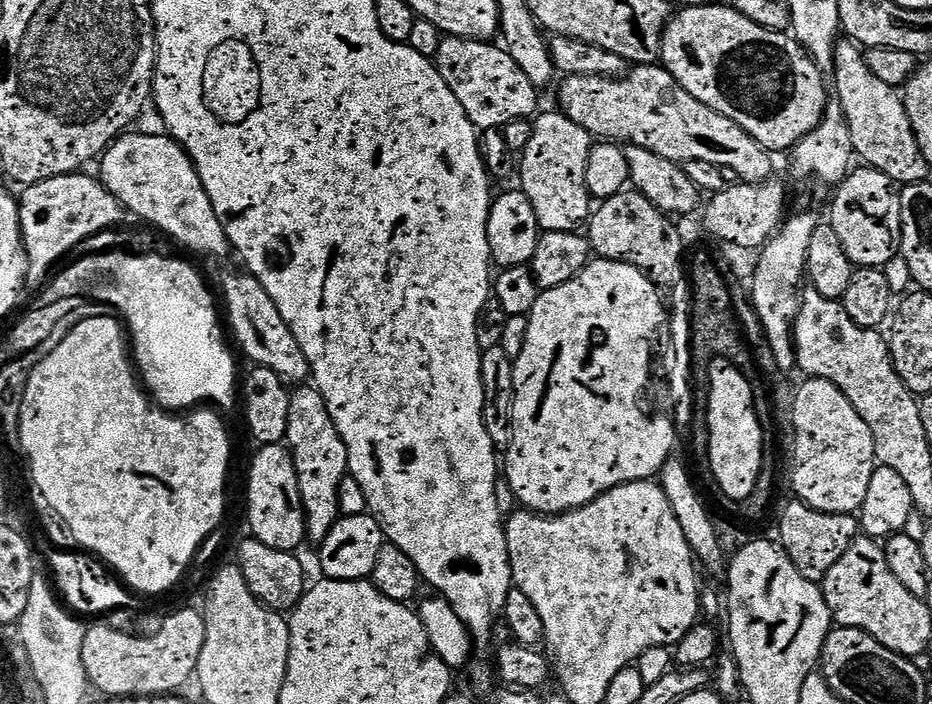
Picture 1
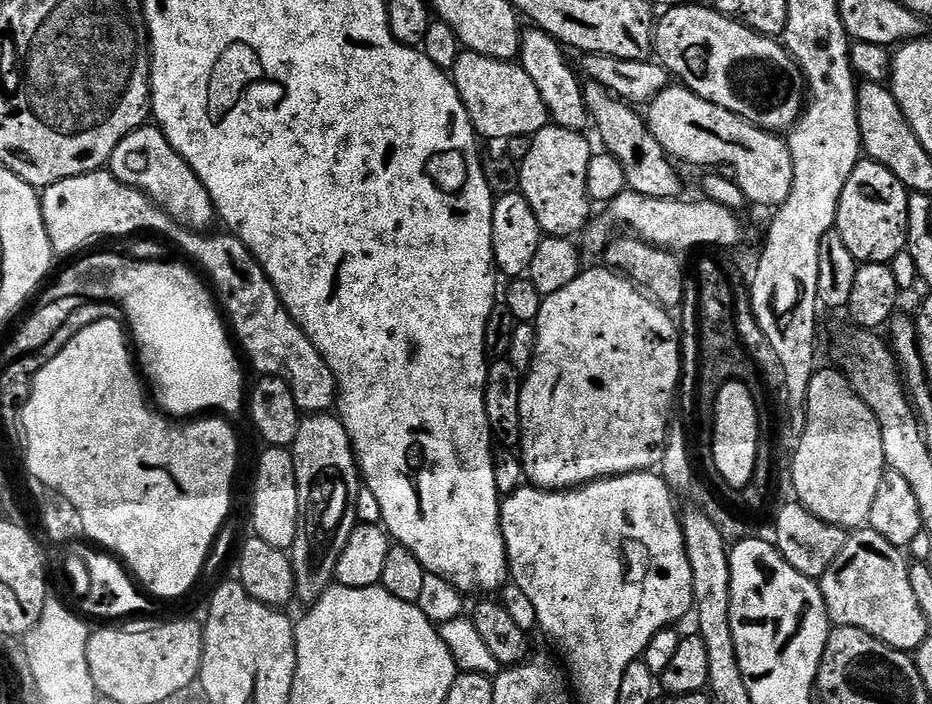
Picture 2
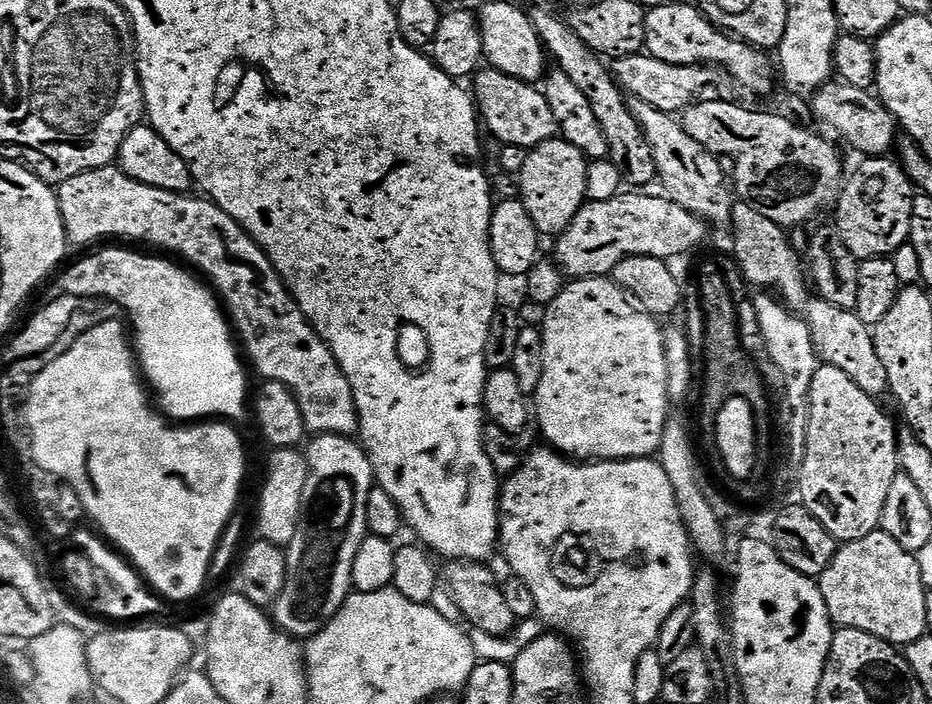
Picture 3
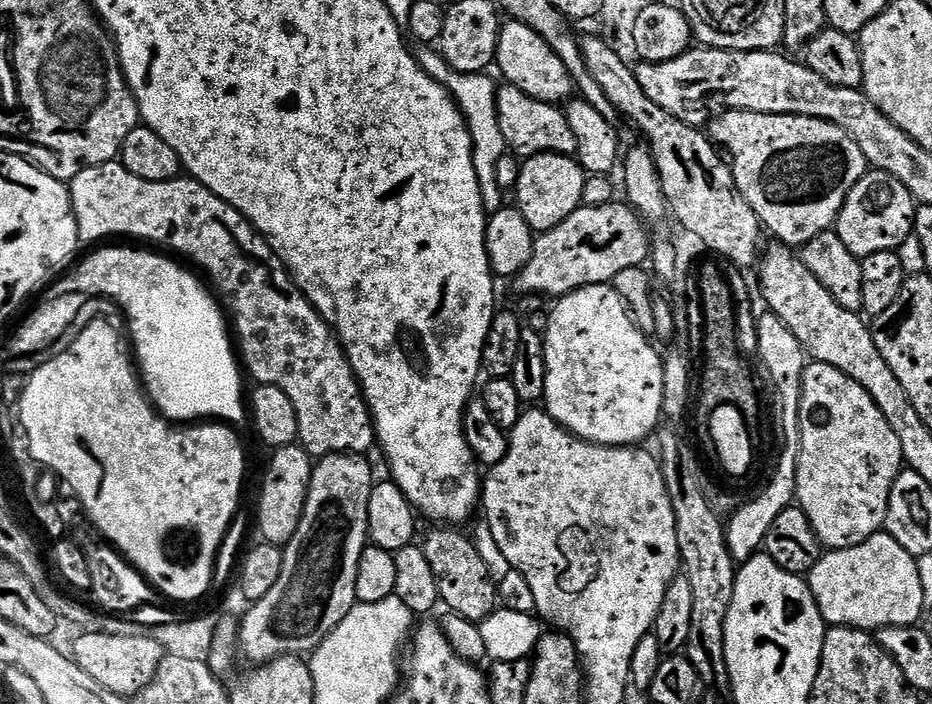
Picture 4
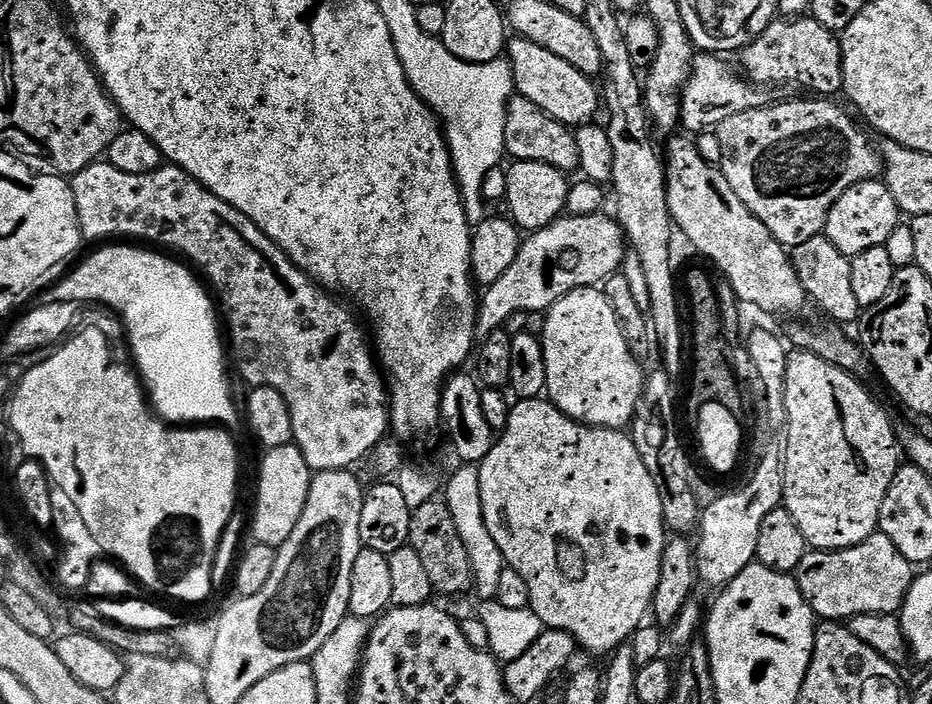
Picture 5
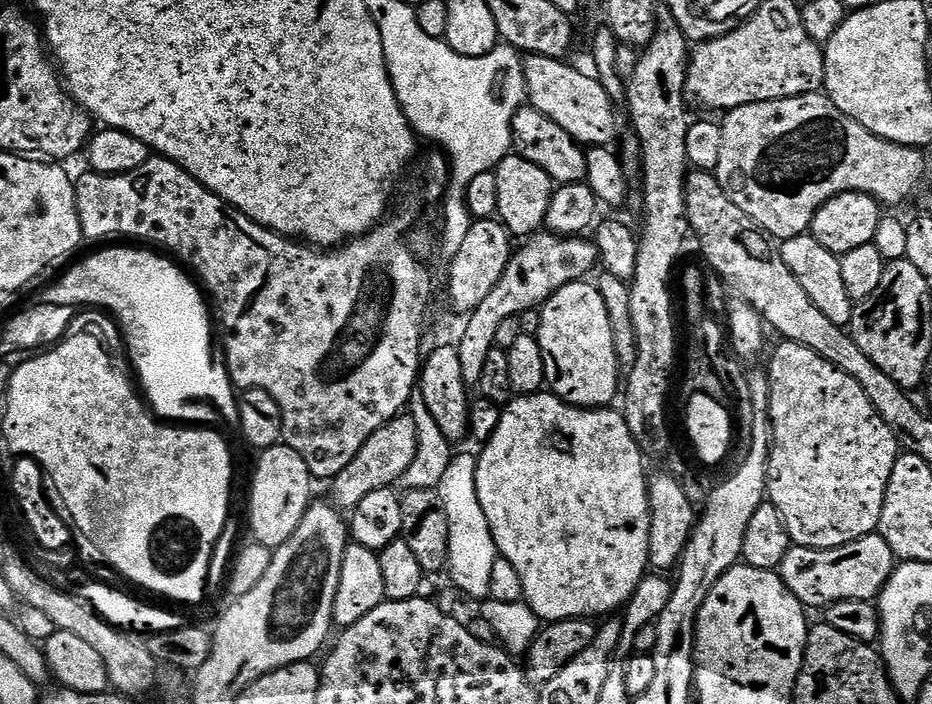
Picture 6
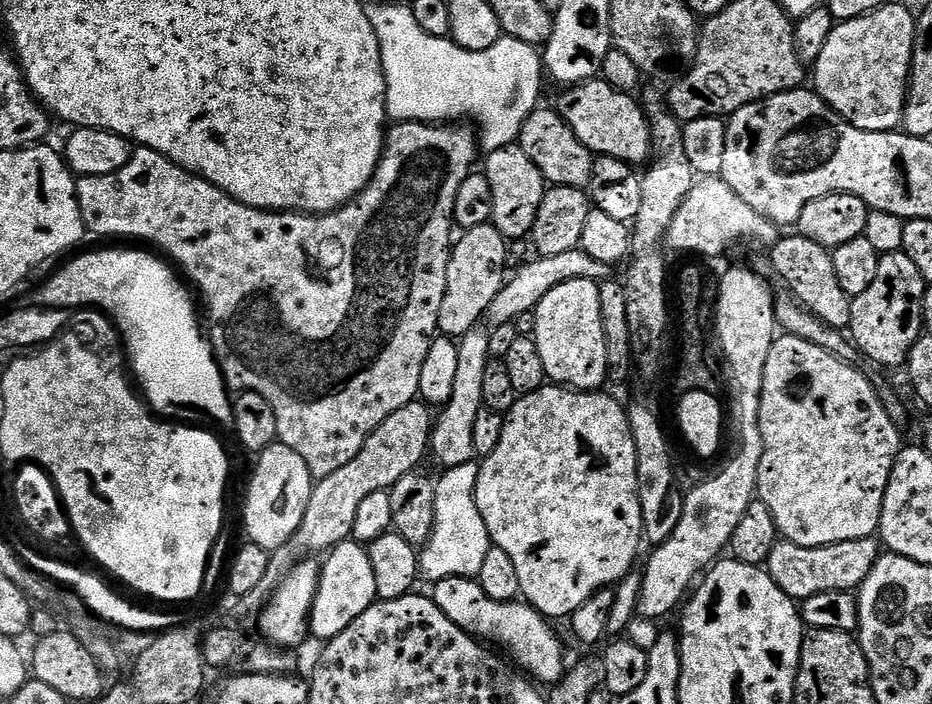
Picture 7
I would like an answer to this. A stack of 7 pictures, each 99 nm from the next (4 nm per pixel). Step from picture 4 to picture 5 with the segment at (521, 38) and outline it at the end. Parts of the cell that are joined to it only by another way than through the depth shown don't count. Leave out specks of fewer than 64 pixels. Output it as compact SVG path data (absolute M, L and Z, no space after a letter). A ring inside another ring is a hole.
M512 38L506 44L506 59L512 65L512 82L515 91L524 96L534 106L538 106L548 116L569 126L589 123L592 116L602 104L602 96L591 79L582 75L570 62L562 62L558 54L550 54L550 50L542 50L529 40Z

